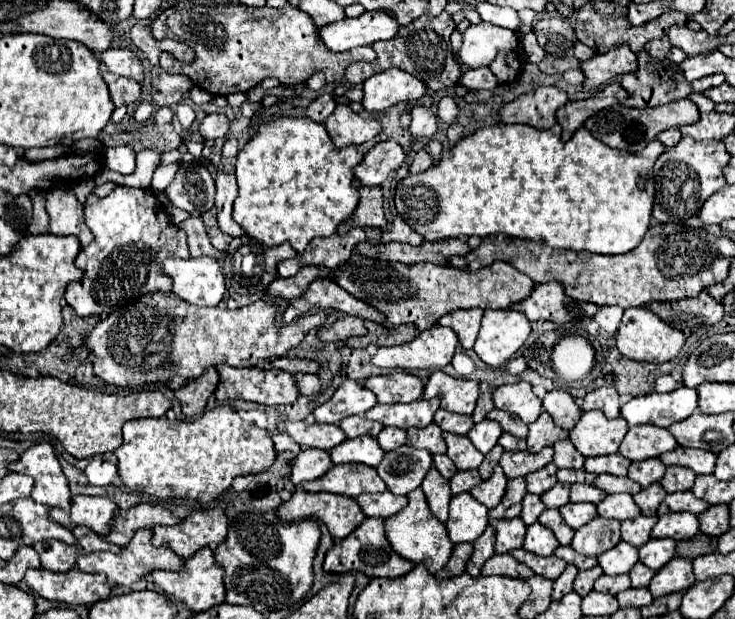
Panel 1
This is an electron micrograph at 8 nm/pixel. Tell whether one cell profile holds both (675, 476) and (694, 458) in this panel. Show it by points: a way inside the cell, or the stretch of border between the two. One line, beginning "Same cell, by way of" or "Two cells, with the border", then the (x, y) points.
Two cells, with the border (667, 468), (669, 466), (688, 467), (688, 469), (692, 469), (692, 471), (694, 471), (694, 473), (696, 473), (697, 476)

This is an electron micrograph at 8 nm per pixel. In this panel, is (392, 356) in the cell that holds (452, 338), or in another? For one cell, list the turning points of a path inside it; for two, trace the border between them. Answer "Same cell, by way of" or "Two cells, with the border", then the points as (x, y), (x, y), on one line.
Same cell, by way of (425, 354)

